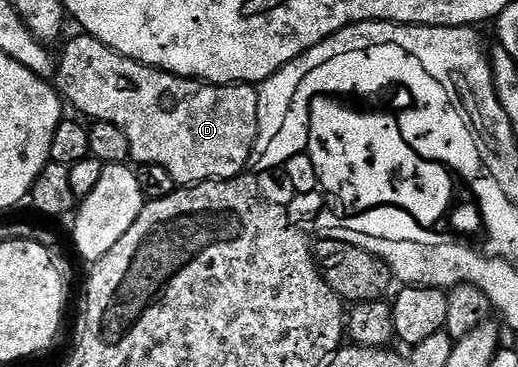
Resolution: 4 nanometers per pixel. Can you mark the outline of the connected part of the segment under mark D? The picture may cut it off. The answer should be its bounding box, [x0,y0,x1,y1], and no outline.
[57,36,259,187]

